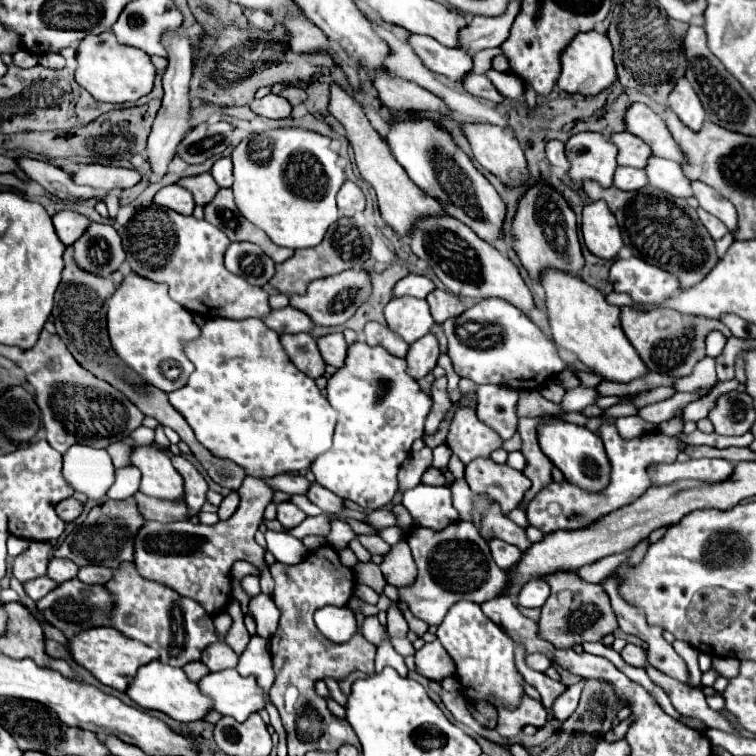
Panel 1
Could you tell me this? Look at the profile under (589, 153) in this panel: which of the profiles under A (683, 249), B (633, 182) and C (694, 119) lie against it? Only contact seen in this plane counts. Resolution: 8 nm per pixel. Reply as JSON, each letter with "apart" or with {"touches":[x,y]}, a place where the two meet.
{"A":{"touches":[598,182]},"B":{"touches":[614,175]},"C":"apart"}

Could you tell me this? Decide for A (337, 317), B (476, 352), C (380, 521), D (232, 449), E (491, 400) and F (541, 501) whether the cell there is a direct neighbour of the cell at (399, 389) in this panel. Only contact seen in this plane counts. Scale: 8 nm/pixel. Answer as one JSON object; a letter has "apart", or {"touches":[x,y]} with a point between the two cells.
{"A":"apart","B":"apart","C":{"touches":[375,509]},"D":{"touches":[320,455]},"E":"apart","F":"apart"}

